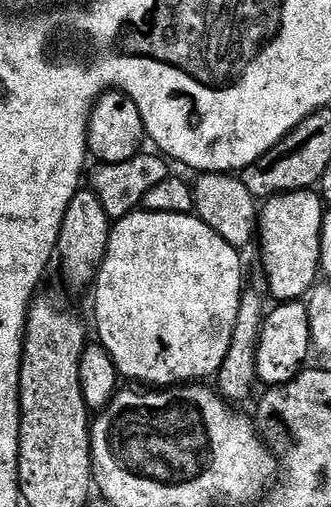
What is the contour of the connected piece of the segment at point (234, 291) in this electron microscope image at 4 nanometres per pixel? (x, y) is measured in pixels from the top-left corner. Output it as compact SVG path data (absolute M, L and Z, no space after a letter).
M133 210L126 213L124 216L119 217L111 225L110 231L108 233L108 249L104 252L104 259L100 262L100 267L96 274L96 279L94 281L94 289L96 288L96 328L100 331L100 336L98 336L99 343L103 344L105 350L107 350L108 355L116 361L116 366L121 377L129 376L129 381L139 382L144 386L164 386L169 382L196 382L201 378L208 378L204 376L215 377L219 373L220 368L224 365L224 359L226 354L230 350L230 342L232 341L232 335L234 334L234 326L238 320L238 306L240 305L240 296L244 293L246 287L246 276L244 280L244 264L240 261L240 256L242 256L241 249L235 248L230 242L226 242L226 238L222 238L216 233L216 229L211 228L207 222L201 220L199 216L195 214L189 214L187 212L153 212L149 210Z

